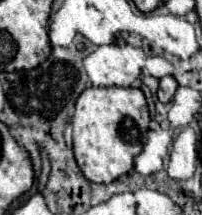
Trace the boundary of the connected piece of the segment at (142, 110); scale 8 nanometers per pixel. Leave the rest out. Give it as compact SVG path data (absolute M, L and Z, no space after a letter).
M87 87L75 101L73 155L91 183L111 183L133 169L133 157L143 149L149 129L149 109L141 89Z

